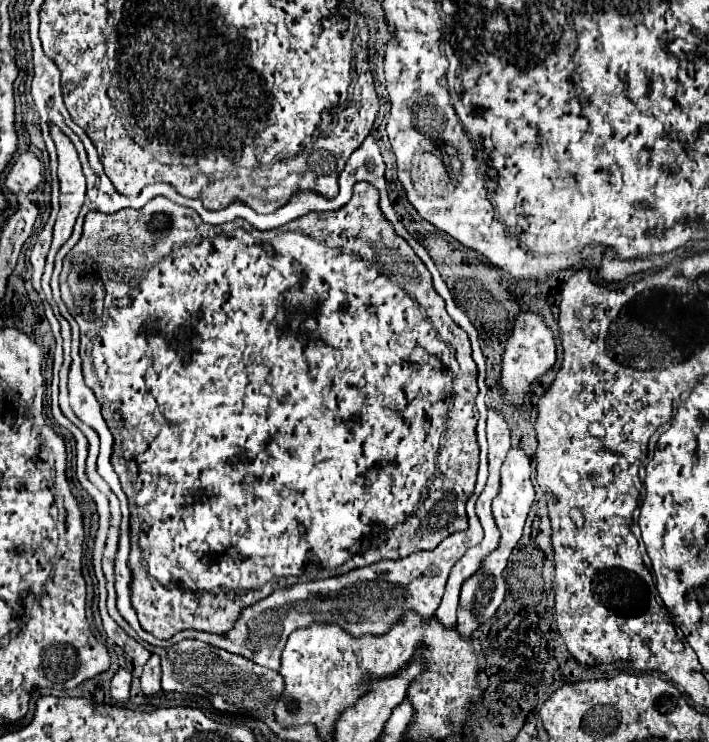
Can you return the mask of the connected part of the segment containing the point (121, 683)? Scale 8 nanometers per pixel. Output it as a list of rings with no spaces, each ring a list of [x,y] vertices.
[[[119,668],[119,672],[111,680],[111,696],[117,702],[125,702],[129,698],[129,686],[131,686],[131,672]]]

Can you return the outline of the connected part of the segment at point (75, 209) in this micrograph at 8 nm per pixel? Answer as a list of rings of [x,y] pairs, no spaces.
[[[49,124],[49,132],[59,154],[57,176],[61,182],[61,210],[53,228],[53,244],[51,244],[51,252],[57,252],[69,240],[77,214],[83,206],[85,176],[81,172],[79,154],[73,142],[67,138],[67,134],[63,134],[55,124]]]

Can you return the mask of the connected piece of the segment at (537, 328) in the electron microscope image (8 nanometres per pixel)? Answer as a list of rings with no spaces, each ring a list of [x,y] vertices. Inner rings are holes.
[[[521,312],[515,318],[513,332],[507,338],[503,352],[503,370],[499,384],[505,388],[505,400],[513,404],[523,404],[531,392],[531,386],[555,364],[555,338],[551,328],[545,324],[539,312]]]

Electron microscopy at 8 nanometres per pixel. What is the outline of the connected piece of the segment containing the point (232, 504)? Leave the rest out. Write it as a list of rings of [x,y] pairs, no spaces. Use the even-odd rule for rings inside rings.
[[[155,196],[153,200],[149,200],[139,210],[125,208],[125,210],[119,210],[115,214],[89,212],[89,216],[85,216],[81,240],[67,254],[69,256],[69,270],[83,272],[83,276],[87,276],[87,278],[93,276],[93,264],[95,264],[95,268],[97,268],[95,270],[95,276],[97,276],[95,280],[99,284],[103,284],[103,288],[105,288],[105,276],[109,276],[109,272],[119,274],[119,276],[141,276],[141,292],[137,292],[137,296],[111,296],[109,298],[109,304],[113,306],[113,310],[111,310],[111,318],[107,322],[107,326],[103,326],[103,328],[109,328],[109,324],[113,324],[113,312],[133,312],[133,308],[149,308],[149,304],[153,304],[153,284],[157,284],[157,280],[165,280],[165,276],[169,278],[169,288],[161,288],[161,292],[165,292],[165,296],[157,296],[157,300],[169,300],[169,304],[161,304],[161,308],[157,308],[157,312],[141,312],[141,316],[133,316],[131,336],[119,336],[119,334],[117,336],[105,336],[105,332],[101,332],[103,328],[91,328],[91,336],[93,336],[91,358],[93,358],[93,364],[91,364],[91,360],[83,362],[85,382],[89,382],[97,400],[101,402],[101,412],[105,414],[107,426],[109,426],[109,430],[115,438],[111,464],[113,464],[115,472],[123,472],[121,474],[123,490],[127,490],[129,494],[135,494],[135,510],[137,510],[137,522],[139,522],[139,534],[137,534],[139,552],[135,552],[135,538],[133,538],[129,560],[141,560],[139,564],[145,564],[145,572],[149,572],[149,576],[153,576],[153,580],[161,580],[161,584],[177,584],[177,588],[201,588],[201,592],[253,592],[253,588],[265,588],[265,584],[279,584],[279,580],[285,580],[285,584],[293,586],[293,580],[301,582],[301,576],[313,576],[313,580],[321,580],[321,578],[327,578],[327,576],[345,574],[347,570],[359,568],[363,564],[367,566],[367,564],[373,564],[377,560],[385,560],[385,558],[389,558],[389,532],[393,532],[393,524],[401,524],[401,520],[409,520],[409,516],[413,516],[413,512],[417,512],[417,504],[421,504],[421,496],[425,496],[433,488],[433,484],[439,486],[441,480],[437,480],[437,476],[441,476],[441,448],[445,448],[445,444],[477,444],[477,434],[475,434],[477,420],[479,420],[479,410],[475,406],[477,392],[461,390],[461,388],[475,388],[475,384],[477,384],[477,366],[471,358],[471,344],[457,344],[457,348],[453,348],[449,342],[441,340],[441,336],[437,336],[437,330],[433,328],[429,316],[425,316],[425,312],[417,304],[417,300],[413,300],[391,276],[383,274],[377,268],[377,264],[379,264],[385,270],[393,270],[393,274],[401,274],[401,268],[405,268],[405,276],[409,276],[409,260],[401,260],[401,256],[393,260],[393,256],[389,256],[389,252],[385,252],[385,256],[377,256],[377,260],[373,260],[375,262],[373,264],[367,258],[361,258],[357,254],[345,254],[339,248],[329,248],[329,246],[313,240],[307,232],[309,232],[309,228],[317,226],[315,222],[321,214],[325,214],[325,212],[312,211],[277,228],[277,230],[268,231],[259,231],[246,220],[237,218],[232,222],[223,224],[223,226],[211,226],[209,232],[205,232],[205,236],[189,236],[189,240],[181,240],[181,244],[177,244],[177,236],[187,236],[189,208],[175,204],[173,200],[169,200],[165,196]],[[373,504],[389,504],[389,508],[385,508],[385,512],[377,512],[377,516],[373,516]]]

